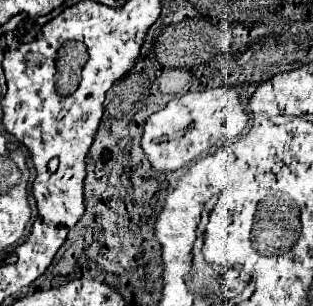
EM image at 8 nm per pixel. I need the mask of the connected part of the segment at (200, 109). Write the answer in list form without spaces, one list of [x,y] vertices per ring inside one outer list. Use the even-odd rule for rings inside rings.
[[[219,87],[207,91],[189,91],[181,97],[171,99],[161,111],[153,113],[141,137],[141,147],[149,159],[149,163],[165,173],[175,171],[197,157],[205,155],[211,147],[215,147],[223,137],[239,137],[243,127],[247,125],[247,115],[239,103],[239,95],[233,87]]]

